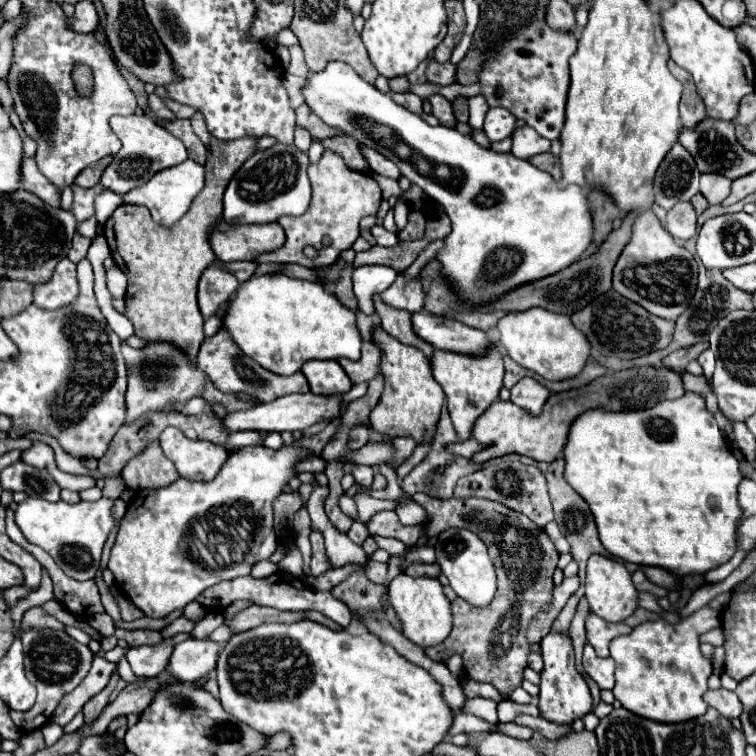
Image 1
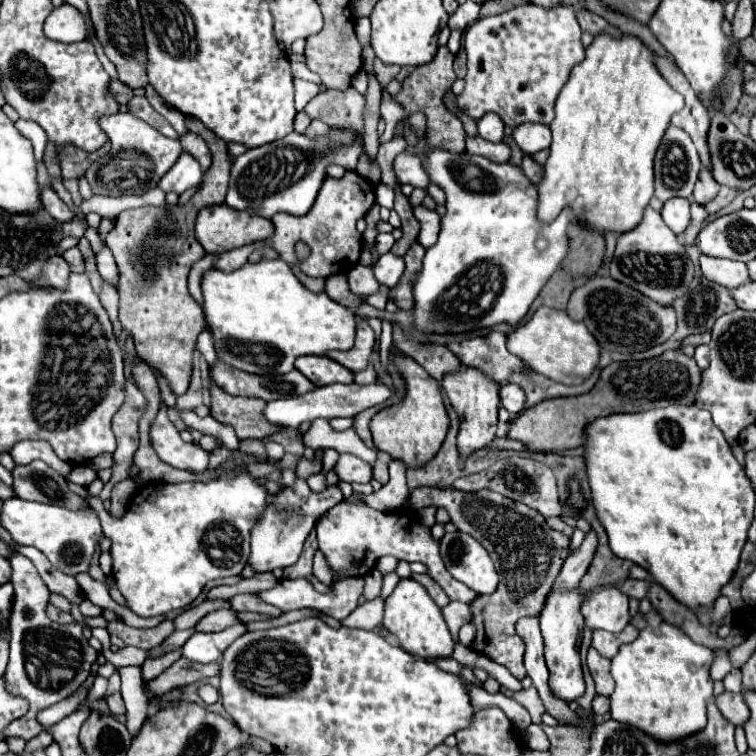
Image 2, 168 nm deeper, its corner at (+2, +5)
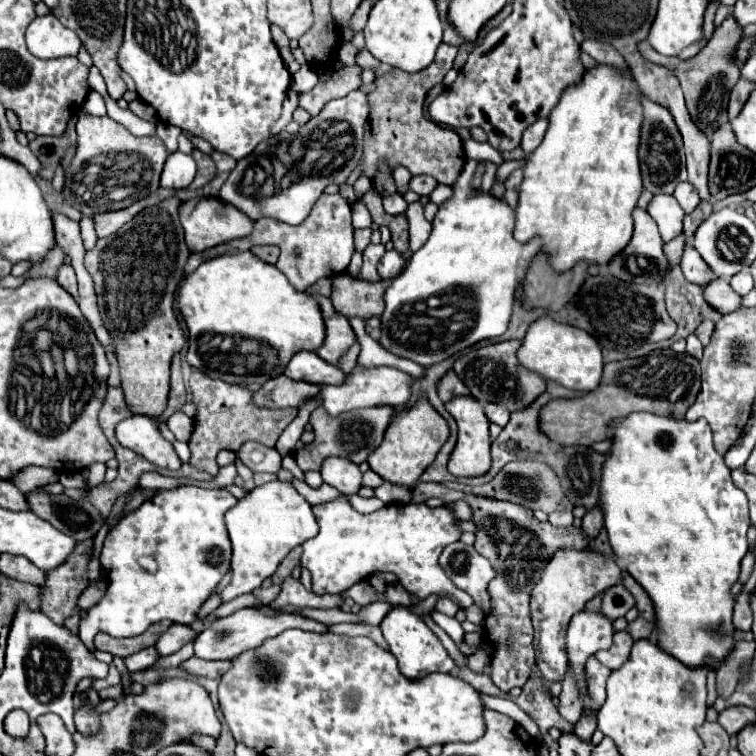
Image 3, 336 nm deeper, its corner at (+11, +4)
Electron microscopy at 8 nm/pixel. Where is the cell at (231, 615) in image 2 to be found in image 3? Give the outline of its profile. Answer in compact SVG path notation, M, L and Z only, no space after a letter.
M172 624L154 644L158 656L170 656L174 652L178 652L184 644L188 644L194 638L194 630L190 630L184 624Z

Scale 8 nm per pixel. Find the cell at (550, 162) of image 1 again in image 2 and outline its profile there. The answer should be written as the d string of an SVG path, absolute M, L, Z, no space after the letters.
M525 155L525 157L523 157L521 167L523 167L525 175L527 175L535 185L537 185L537 183L541 183L541 179L543 179L543 165L539 165L533 157Z

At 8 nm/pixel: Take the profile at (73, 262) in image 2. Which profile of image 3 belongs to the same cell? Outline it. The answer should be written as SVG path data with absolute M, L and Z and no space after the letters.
M62 264L62 266L60 266L60 270L58 270L58 284L60 284L68 294L72 294L72 296L78 300L76 274L74 274L74 270L72 270L68 264Z

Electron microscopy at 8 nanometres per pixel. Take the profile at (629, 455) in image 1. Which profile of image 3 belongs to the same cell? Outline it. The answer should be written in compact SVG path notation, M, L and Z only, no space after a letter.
M634 412L624 420L616 420L614 428L614 440L612 440L612 452L608 460L604 462L604 472L602 472L602 484L600 484L600 502L604 504L604 524L608 530L608 538L612 544L612 550L618 558L622 558L624 568L630 572L630 576L648 592L654 604L656 612L656 628L658 628L658 646L680 660L688 668L704 668L708 660L716 660L722 664L728 654L734 650L734 624L732 624L732 612L736 598L732 596L730 588L738 580L740 574L740 562L748 552L748 542L746 542L746 532L750 528L750 518L748 518L748 500L744 492L740 492L730 478L730 468L724 464L724 458L714 450L712 444L712 432L708 428L708 422L696 420L696 422L686 422L686 420L672 420L648 412Z

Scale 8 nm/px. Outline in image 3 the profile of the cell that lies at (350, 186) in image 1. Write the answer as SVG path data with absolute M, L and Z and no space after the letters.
M322 194L320 200L314 204L310 216L298 226L290 226L290 224L272 220L272 218L260 218L254 222L254 230L250 236L220 244L206 252L190 254L184 274L194 272L194 268L198 268L202 262L206 262L218 254L244 252L244 250L250 250L252 246L260 246L260 244L278 244L282 248L280 270L284 272L284 276L290 280L292 286L296 286L298 290L306 290L316 280L320 280L324 276L332 276L332 274L338 276L348 268L350 258L354 254L354 226L352 226L352 218L350 218L350 206L344 202L344 198L340 194L332 194L332 196Z

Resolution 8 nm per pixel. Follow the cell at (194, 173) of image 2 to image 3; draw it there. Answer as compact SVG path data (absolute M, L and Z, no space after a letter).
M174 152L168 156L160 186L162 188L188 188L196 176L196 162L192 156Z

